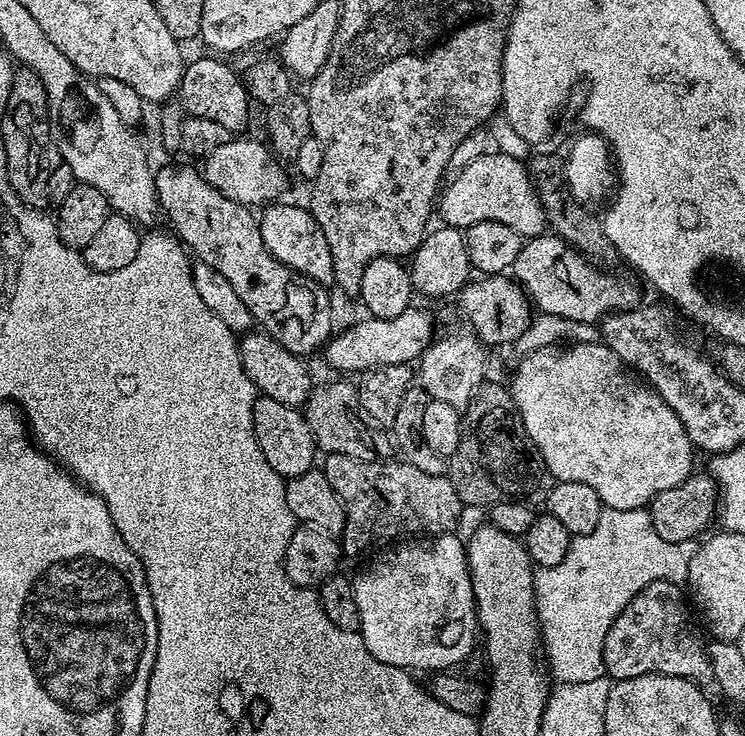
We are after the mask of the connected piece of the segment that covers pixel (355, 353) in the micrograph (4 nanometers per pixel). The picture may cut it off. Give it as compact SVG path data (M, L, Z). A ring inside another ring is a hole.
M419 306L402 310L402 314L398 314L398 318L363 319L357 324L350 325L345 332L337 331L323 349L322 356L328 359L330 367L340 371L337 373L356 372L355 374L363 374L369 368L380 368L384 364L411 365L413 362L419 361L434 339L432 316L428 312L423 312Z

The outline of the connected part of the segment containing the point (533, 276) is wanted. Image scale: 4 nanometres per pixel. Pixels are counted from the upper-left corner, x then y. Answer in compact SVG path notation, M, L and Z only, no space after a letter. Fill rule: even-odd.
M541 234L524 240L518 258L510 269L517 284L524 289L527 299L537 304L539 311L572 318L577 322L593 323L605 314L627 310L637 303L640 292L628 280L611 276L601 270L577 248L572 248L555 234Z

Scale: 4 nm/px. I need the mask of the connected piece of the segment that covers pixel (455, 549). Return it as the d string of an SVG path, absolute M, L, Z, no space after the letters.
M445 534L431 538L412 538L407 542L396 542L383 550L377 551L372 561L361 570L352 580L354 602L358 602L358 618L360 619L360 636L366 642L366 650L378 658L378 662L386 662L390 666L407 668L413 673L428 672L435 674L445 670L455 669L472 652L472 647L478 644L478 621L476 619L476 595L472 589L472 579L468 569L468 550L463 539L459 540L456 534Z

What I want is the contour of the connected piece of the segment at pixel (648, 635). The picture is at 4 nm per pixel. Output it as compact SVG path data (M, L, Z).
M653 580L618 614L610 626L610 634L606 634L602 650L605 673L613 681L661 672L692 680L701 686L713 683L705 637L696 633L697 625L694 620L692 625L688 617L690 608L680 588L679 583L671 580Z

